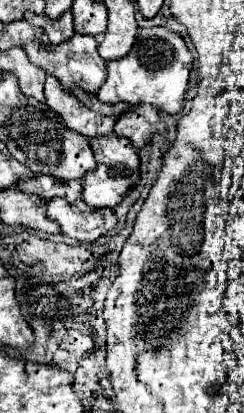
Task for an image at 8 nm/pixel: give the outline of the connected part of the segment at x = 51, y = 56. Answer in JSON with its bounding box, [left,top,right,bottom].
[26,33,106,95]

